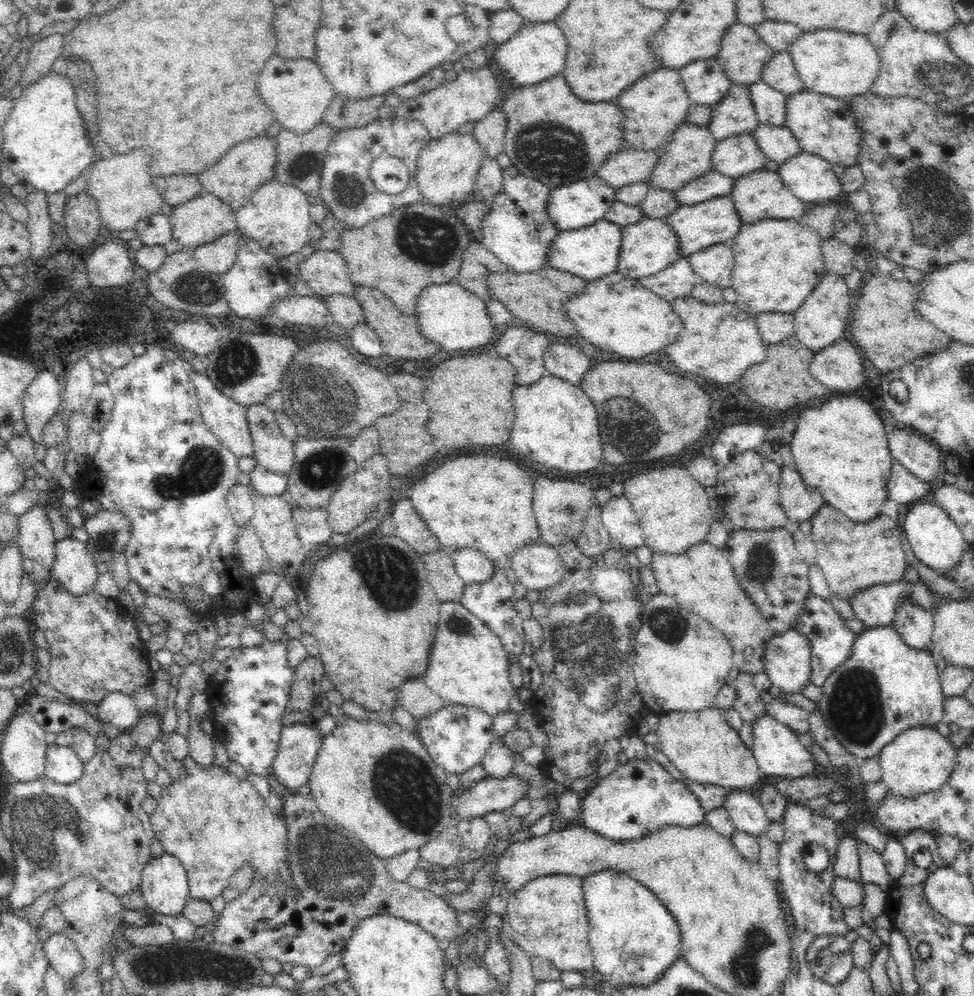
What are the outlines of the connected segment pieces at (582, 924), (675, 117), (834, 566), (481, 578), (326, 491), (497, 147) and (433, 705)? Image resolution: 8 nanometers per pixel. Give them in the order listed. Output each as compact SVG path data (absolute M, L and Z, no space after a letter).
M559 874L539 876L523 884L507 900L506 912L501 915L503 932L531 958L542 958L561 972L592 969L590 923L582 898L582 888L583 878Z
M664 67L642 75L614 101L624 115L621 122L623 139L632 149L646 151L660 148L674 130L685 124L692 104L680 71Z
M825 504L818 509L812 523L814 544L817 548L815 564L824 573L832 594L850 600L866 587L898 582L903 579L908 549L903 537L902 526L896 518L878 513L874 520L858 524L850 521L842 512Z
M460 548L451 555L455 571L466 585L486 582L494 572L494 563L474 548Z
M370 426L361 430L354 438L304 438L294 441L295 464L288 477L289 500L302 508L326 507L332 494L338 490L342 480L356 472L363 462L379 453L378 431Z
M498 108L473 124L471 135L484 148L486 156L497 158L503 151L507 129L506 115Z
M422 677L408 679L401 684L397 703L418 720L430 713L434 714L445 705L442 699L428 688Z

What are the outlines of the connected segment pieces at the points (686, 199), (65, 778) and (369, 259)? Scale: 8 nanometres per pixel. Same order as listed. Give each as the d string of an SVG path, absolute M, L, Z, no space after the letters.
M712 170L673 191L672 196L682 206L694 205L710 200L710 198L729 196L734 183L735 178L724 176L721 172Z
M56 743L45 754L45 776L63 785L73 783L84 774L84 762L69 746Z
M422 200L395 208L388 214L367 222L363 227L347 228L341 233L340 249L337 251L347 262L348 278L354 284L382 291L398 310L406 313L417 312L418 295L426 286L455 282L464 251L472 240L469 227L460 222L449 209Z

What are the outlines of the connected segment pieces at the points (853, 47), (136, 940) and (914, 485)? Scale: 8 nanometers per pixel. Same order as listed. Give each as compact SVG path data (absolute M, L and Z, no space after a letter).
M837 30L803 32L786 51L802 79L803 90L848 99L869 92L870 85L879 73L879 56L864 34L850 34Z
M122 922L122 936L126 943L134 947L161 946L175 944L176 939L172 930L160 923L148 924L148 926L134 926Z
M898 463L892 466L892 476L888 480L888 499L899 504L914 504L926 499L928 483L919 480Z

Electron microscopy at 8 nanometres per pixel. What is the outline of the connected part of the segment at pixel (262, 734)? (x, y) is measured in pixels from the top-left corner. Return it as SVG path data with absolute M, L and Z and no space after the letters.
M282 632L280 640L278 642L265 639L260 645L253 647L240 647L234 649L231 655L220 663L220 666L216 669L214 674L209 676L209 692L214 699L214 706L212 708L212 720L215 720L224 728L224 734L221 740L224 742L226 747L226 752L228 753L228 759L236 764L240 764L242 768L245 768L248 773L257 774L260 776L268 777L271 775L272 761L276 758L276 750L278 750L278 739L281 728L283 727L282 717L284 712L286 712L287 704L289 701L289 694L293 685L293 668L289 665L289 660L287 659L288 647L286 647L286 642L290 638L285 632Z

